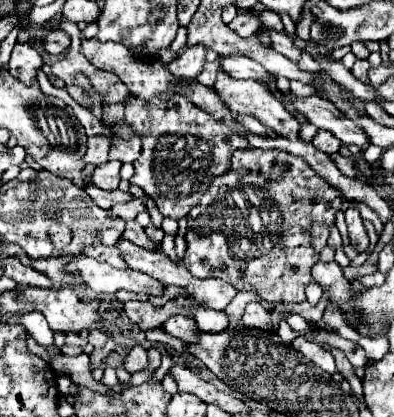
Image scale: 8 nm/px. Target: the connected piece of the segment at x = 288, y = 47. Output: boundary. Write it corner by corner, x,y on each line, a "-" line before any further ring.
262,27
262,31
268,31
268,35
270,35
270,39
272,39
274,51
282,53
284,57
288,57
288,59
292,59
292,61
298,61
300,55
304,53
300,47
294,45
294,41
292,41
286,33
276,33
276,31
270,31
270,29
266,29
266,27

